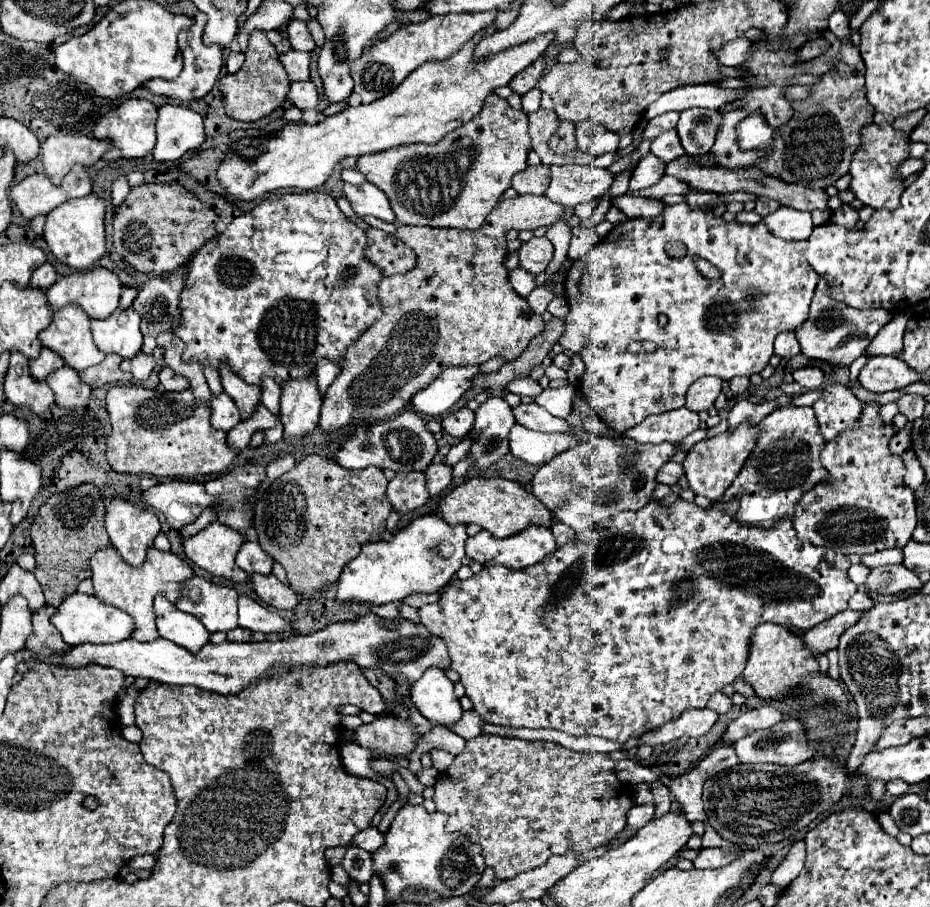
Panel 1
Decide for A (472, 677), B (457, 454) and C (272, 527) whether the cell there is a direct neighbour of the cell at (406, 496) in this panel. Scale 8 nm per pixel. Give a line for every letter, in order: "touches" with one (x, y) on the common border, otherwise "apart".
A: apart
B: apart
C: touches (387, 495)

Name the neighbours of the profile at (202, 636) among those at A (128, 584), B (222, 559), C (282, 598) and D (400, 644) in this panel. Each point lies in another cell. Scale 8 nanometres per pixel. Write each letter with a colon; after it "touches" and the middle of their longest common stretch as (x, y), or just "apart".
A: touches (153, 609)
B: apart
C: apart
D: touches (181, 646)

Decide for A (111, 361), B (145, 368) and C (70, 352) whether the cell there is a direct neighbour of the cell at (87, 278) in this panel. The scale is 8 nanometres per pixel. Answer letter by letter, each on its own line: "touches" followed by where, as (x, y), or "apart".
A: apart
B: apart
C: touches (78, 306)

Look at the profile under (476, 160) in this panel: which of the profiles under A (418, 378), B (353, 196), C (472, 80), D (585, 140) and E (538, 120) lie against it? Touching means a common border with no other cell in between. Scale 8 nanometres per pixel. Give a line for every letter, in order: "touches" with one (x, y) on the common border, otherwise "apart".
A: touches (453, 228)
B: touches (385, 197)
C: touches (428, 143)
D: apart
E: touches (527, 131)

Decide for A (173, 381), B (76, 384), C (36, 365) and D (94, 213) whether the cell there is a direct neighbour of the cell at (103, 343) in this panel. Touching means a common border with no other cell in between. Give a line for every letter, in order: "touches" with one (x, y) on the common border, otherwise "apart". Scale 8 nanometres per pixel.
A: apart
B: apart
C: apart
D: apart

